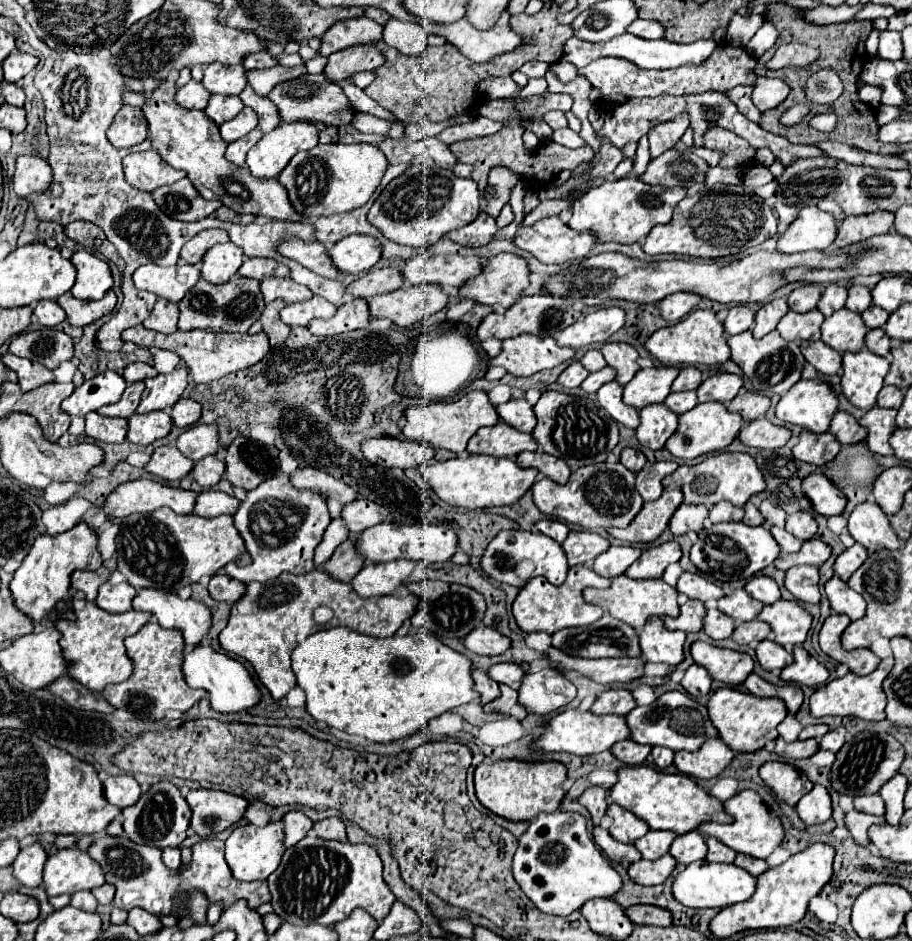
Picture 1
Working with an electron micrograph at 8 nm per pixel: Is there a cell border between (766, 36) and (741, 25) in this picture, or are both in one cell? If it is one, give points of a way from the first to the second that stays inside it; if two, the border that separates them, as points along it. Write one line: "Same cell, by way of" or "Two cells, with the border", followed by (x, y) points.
Two cells, with the border (745, 48), (748, 45), (748, 42), (752, 39), (752, 36), (754, 36), (754, 34), (756, 34), (756, 32), (764, 25), (765, 21)

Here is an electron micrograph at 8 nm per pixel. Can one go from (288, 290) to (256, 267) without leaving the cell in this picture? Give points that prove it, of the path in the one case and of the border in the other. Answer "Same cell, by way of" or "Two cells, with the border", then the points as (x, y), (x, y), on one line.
Two cells, with the border (261, 281), (264, 278), (272, 276), (280, 278), (291, 277)

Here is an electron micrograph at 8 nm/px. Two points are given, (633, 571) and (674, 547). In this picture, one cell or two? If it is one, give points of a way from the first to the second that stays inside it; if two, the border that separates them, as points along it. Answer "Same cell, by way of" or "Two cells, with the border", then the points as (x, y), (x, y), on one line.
Same cell, by way of (634, 571)

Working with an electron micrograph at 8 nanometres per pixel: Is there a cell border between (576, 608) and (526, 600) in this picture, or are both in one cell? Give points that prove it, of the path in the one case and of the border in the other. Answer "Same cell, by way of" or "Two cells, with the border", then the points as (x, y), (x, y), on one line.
Same cell, by way of (546, 619)

